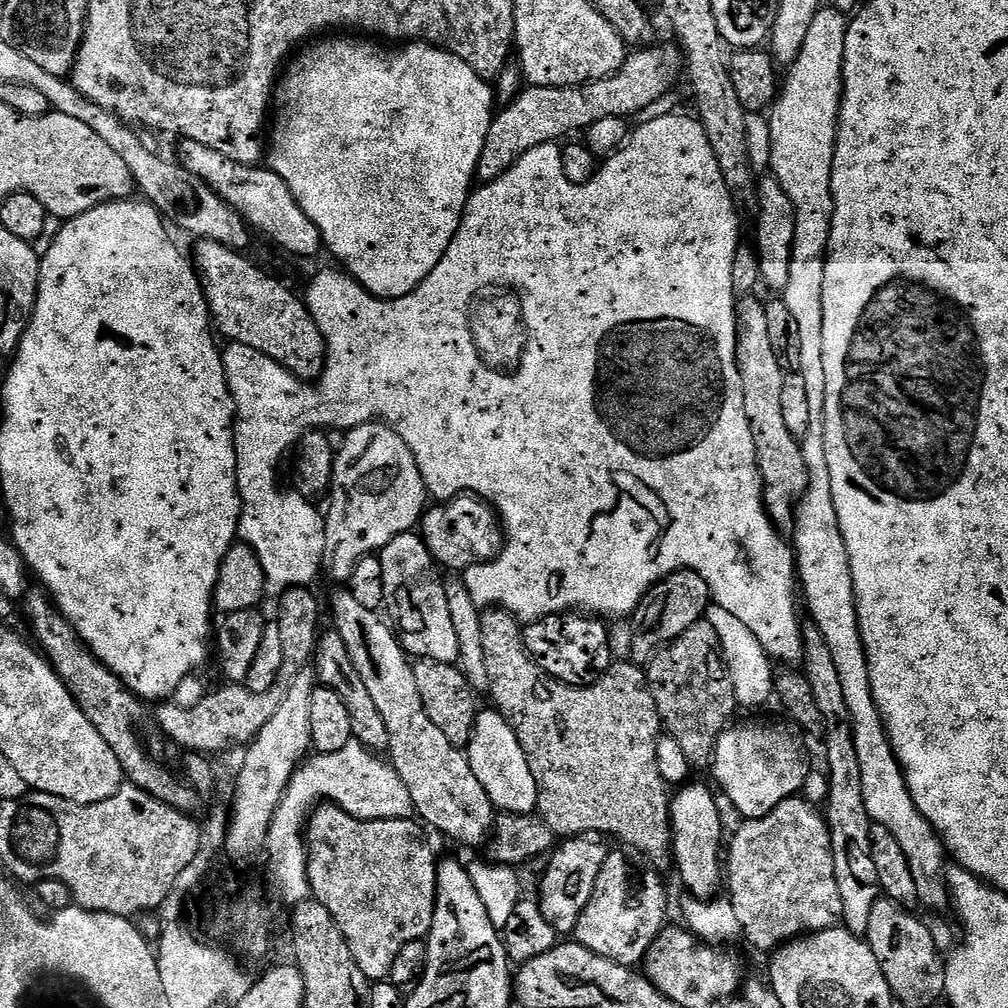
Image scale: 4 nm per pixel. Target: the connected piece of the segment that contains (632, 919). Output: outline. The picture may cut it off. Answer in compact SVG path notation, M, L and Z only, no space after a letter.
M609 851L606 862L602 862L594 894L590 902L586 902L582 918L578 918L574 940L586 946L586 950L602 954L602 958L636 966L647 956L650 946L666 927L664 919L668 916L668 896L656 880L650 881L641 892L635 892L632 889L632 876L628 873L628 860L623 856L625 853L620 852Z

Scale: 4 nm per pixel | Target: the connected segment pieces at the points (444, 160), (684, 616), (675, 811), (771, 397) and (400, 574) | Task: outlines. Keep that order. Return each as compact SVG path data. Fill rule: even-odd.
M364 38L348 39L352 40L328 40L325 44L313 43L308 46L313 48L305 47L287 65L278 84L280 113L276 116L276 125L273 128L271 125L270 128L270 136L272 132L270 167L282 178L282 182L286 182L286 186L290 186L290 194L294 194L298 206L306 210L306 218L310 218L310 222L318 226L324 239L324 248L332 251L333 258L337 260L333 261L349 276L353 276L371 296L377 296L380 300L397 300L413 292L432 273L434 266L442 262L458 230L460 219L464 217L464 207L468 205L468 197L473 191L476 180L478 158L482 154L482 146L486 146L486 134L492 125L494 88L489 81L474 74L474 70L470 70L470 66L466 66L462 58L441 48L435 48L432 44L408 42L401 47L404 48L401 52L392 53L388 49L391 47L381 46Z
M685 568L655 584L641 598L639 606L630 617L630 623L632 623L631 663L647 666L663 648L667 648L679 636L686 634L690 626L705 619L711 600L712 589L706 586L704 579L697 572L691 572Z
M689 783L681 787L680 792L671 797L672 805L672 855L674 865L680 871L680 880L685 884L687 895L699 900L710 901L722 888L722 849L724 838L724 820L720 817L720 808L712 797L712 792L704 784Z
M744 298L736 309L736 365L742 378L742 402L746 410L746 422L750 422L750 434L754 434L754 450L760 476L764 480L764 509L781 533L788 534L796 527L796 510L800 507L808 489L808 471L801 441L789 428L782 415L781 395L785 370L778 362L778 354L774 354L769 339L769 325L766 319L765 301Z
M415 531L398 534L398 538L388 543L378 555L382 562L386 612L404 651L412 658L456 664L460 659L458 634L454 634L454 622L450 622L450 605L446 602L441 569L430 554L424 537Z

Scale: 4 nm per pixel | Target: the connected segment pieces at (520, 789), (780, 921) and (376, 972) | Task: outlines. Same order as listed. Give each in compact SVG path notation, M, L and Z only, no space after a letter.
M481 711L477 715L466 755L468 765L474 770L474 778L482 782L482 790L486 790L493 809L501 813L515 812L518 816L537 811L538 786L534 782L534 774L530 774L530 762L526 762L526 754L522 754L522 746L514 730L500 717L499 712Z
M795 796L761 819L744 820L726 854L728 898L745 941L766 952L791 939L837 927L843 919L842 898L834 875L828 824L815 805Z
M327 802L313 808L308 817L306 847L312 896L330 910L330 918L338 922L338 930L342 930L342 938L346 938L346 946L350 946L350 954L354 962L358 962L358 970L362 970L370 982L387 981L392 974L394 958L398 958L402 946L424 940L432 929L438 856L432 853L427 834L425 825L412 818L360 820L346 814L336 804Z

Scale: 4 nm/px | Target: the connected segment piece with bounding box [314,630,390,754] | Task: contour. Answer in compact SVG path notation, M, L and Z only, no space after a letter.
M328 630L328 633L325 631L319 637L314 657L314 671L317 681L323 687L334 690L334 694L338 694L342 702L346 702L346 710L350 710L350 726L354 739L372 752L387 753L390 734L386 734L386 722L382 722L382 713L378 711L378 705L366 691L366 685L362 683L362 677L358 675L354 662L350 662L350 650L346 650L346 642L342 642L342 634Z

